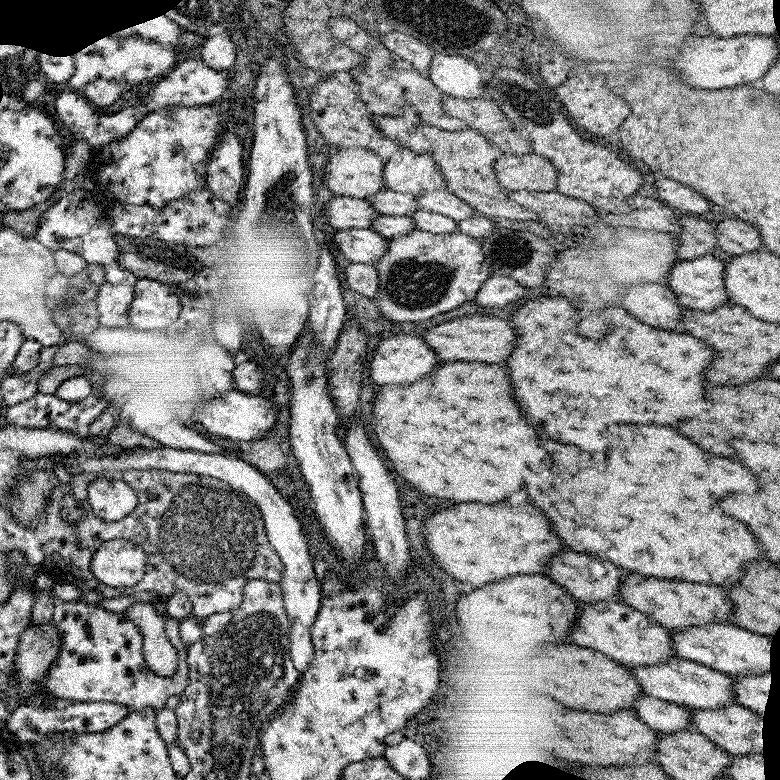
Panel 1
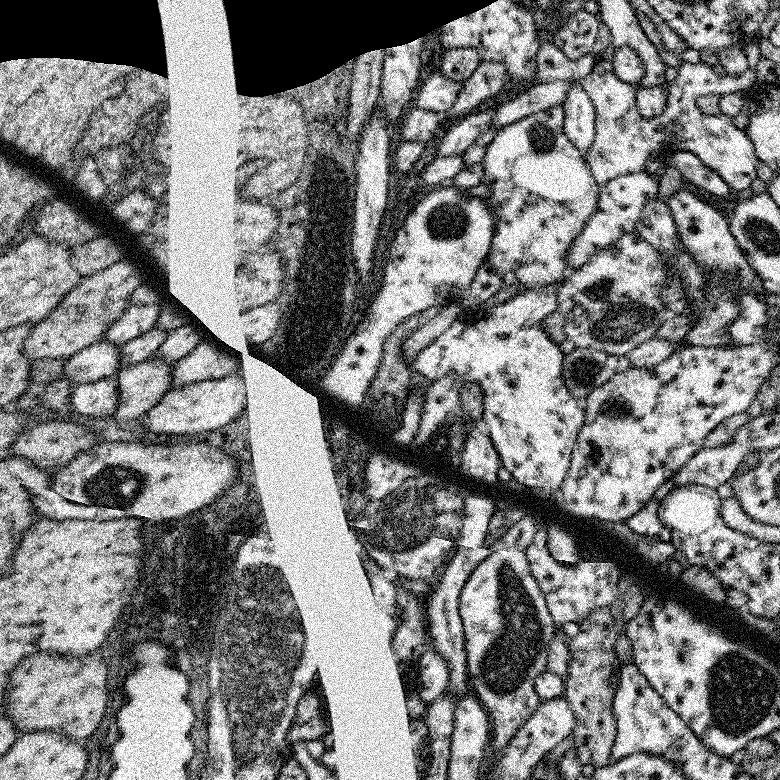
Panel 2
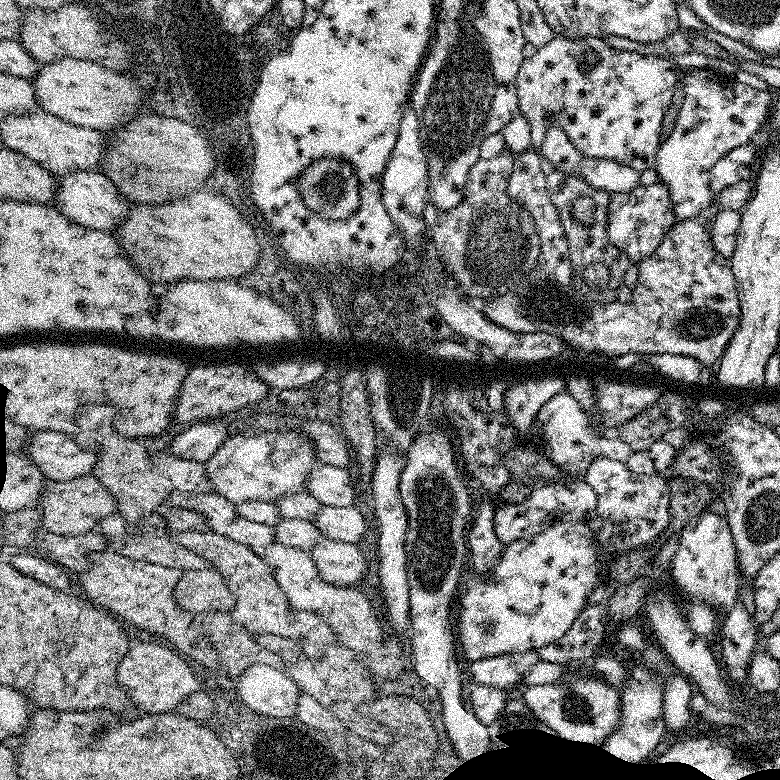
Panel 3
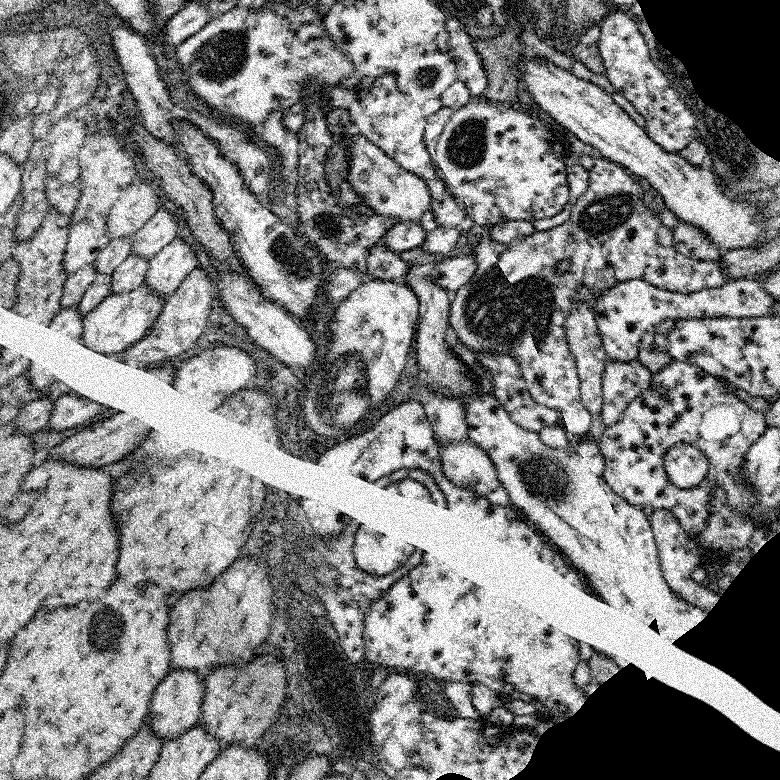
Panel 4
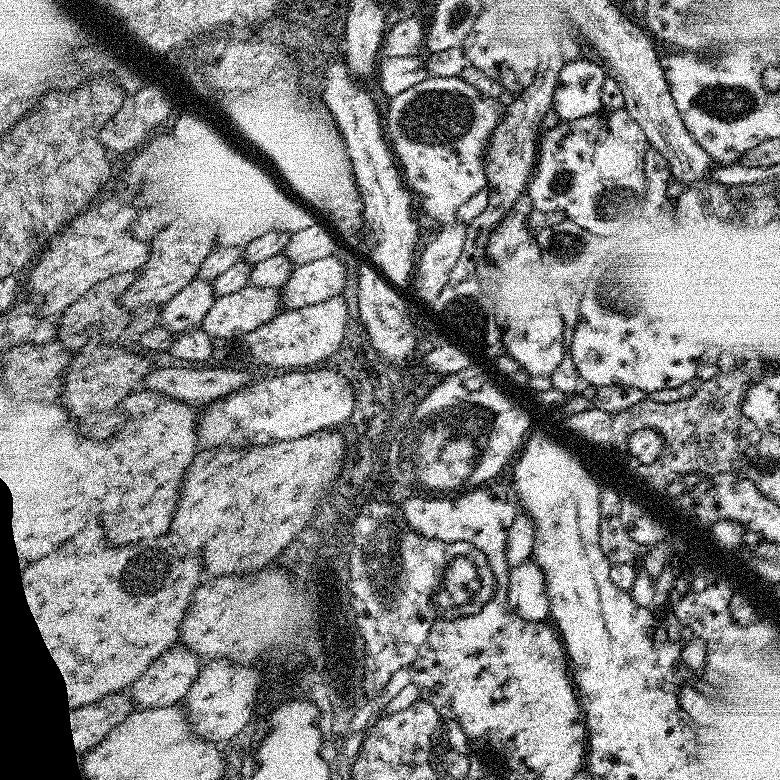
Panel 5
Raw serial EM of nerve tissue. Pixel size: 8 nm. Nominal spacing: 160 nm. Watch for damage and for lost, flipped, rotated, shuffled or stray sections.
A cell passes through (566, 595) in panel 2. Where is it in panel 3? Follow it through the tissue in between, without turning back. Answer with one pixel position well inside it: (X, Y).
(682, 301)

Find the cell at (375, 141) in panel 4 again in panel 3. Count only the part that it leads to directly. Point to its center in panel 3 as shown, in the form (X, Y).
(561, 430)

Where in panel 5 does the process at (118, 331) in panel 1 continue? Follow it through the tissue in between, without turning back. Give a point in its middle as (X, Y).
(529, 326)

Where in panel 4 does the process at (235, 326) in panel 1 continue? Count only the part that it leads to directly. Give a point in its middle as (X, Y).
(383, 265)

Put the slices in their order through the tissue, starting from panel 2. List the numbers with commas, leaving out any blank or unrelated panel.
2, 5, 4, 3, 1

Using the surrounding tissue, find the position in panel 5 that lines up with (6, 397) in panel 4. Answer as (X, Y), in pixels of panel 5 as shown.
(164, 303)

